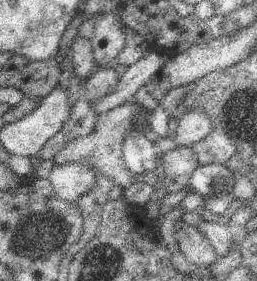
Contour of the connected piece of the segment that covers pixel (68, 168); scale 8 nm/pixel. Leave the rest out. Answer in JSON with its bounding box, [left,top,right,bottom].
[47,162,96,202]

